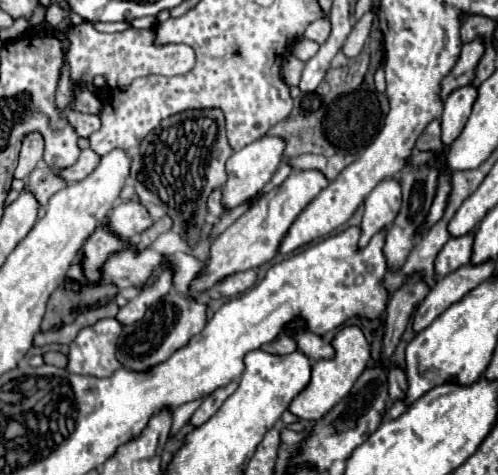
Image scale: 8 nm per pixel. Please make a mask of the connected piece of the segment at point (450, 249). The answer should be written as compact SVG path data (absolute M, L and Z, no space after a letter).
M461 236L461 238L451 238L445 248L441 248L437 260L435 260L435 276L433 280L441 280L445 274L455 272L457 268L469 264L471 258L471 244L473 236Z

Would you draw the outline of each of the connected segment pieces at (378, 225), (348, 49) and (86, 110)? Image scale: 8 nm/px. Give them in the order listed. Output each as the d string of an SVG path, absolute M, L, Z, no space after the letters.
M387 178L375 186L375 190L365 200L365 214L361 222L361 240L359 246L363 248L373 234L377 234L381 228L391 226L401 206L401 186L393 178Z
M367 12L363 18L359 18L359 20L353 24L353 30L351 30L351 34L347 36L347 40L345 40L345 44L343 44L343 54L345 54L347 58L355 58L355 56L363 50L367 38L369 38L371 20L373 20L373 14Z
M85 90L85 92L75 96L75 108L83 114L95 114L97 116L101 112L101 102L89 90Z

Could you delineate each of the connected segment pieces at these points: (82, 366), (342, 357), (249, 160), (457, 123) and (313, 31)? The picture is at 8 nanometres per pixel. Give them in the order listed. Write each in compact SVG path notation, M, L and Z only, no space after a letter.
M105 318L83 328L69 344L67 372L97 378L113 376L113 372L121 368L119 360L115 358L115 346L115 318Z
M345 326L341 332L335 334L331 344L335 350L333 360L315 360L311 366L311 380L309 380L307 388L303 392L299 392L293 398L293 402L289 404L289 412L293 412L297 418L319 420L325 412L329 412L351 390L357 376L365 370L365 366L371 358L369 344L359 326Z
M261 136L255 142L247 144L245 148L233 152L231 158L227 160L229 178L227 178L227 184L223 186L223 204L227 208L235 208L247 198L255 196L273 178L273 172L279 168L283 160L283 152L285 152L285 140L281 140L279 136Z
M463 86L445 100L445 108L441 116L443 144L453 144L453 140L457 140L457 136L461 134L461 128L465 128L465 120L471 114L475 96L477 96L475 86Z
M321 18L321 20L315 20L313 24L309 24L309 28L305 30L303 38L313 40L313 42L317 42L317 44L323 44L323 42L327 40L327 36L329 36L329 30L331 30L329 20L327 20L327 18Z

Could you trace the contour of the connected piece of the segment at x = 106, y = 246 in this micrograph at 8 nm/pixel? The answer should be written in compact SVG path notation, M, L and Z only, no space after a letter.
M105 222L95 228L95 232L85 240L77 256L85 256L85 276L89 276L89 284L99 284L103 276L103 266L113 252L121 252L121 248L127 248L129 244L121 240L121 236L113 236L109 228L105 228Z

